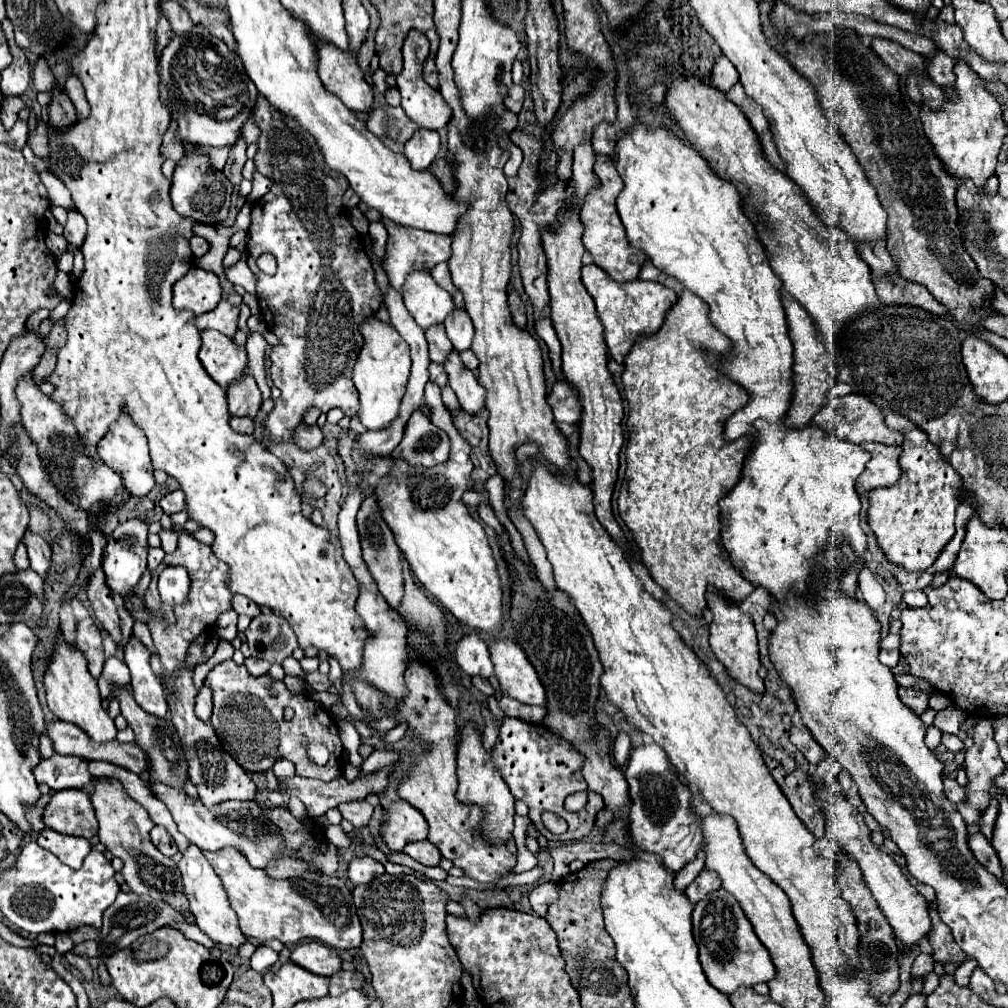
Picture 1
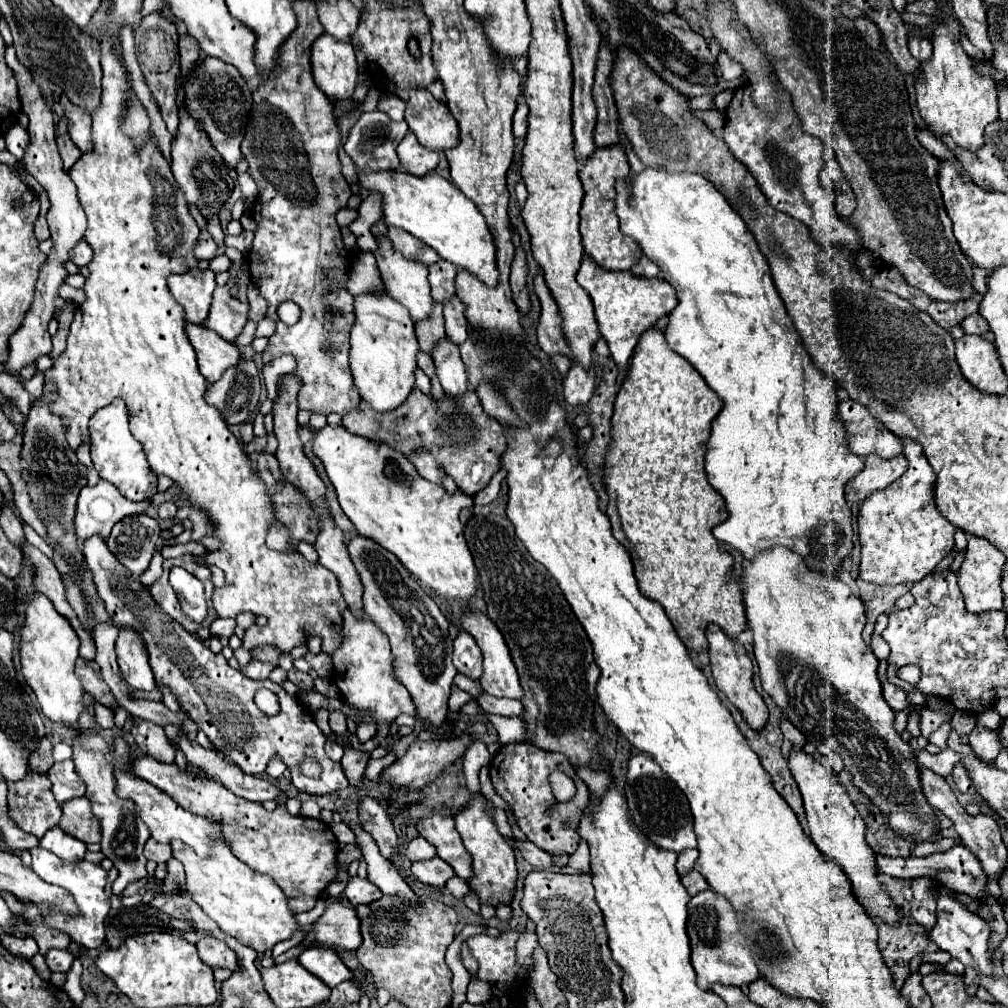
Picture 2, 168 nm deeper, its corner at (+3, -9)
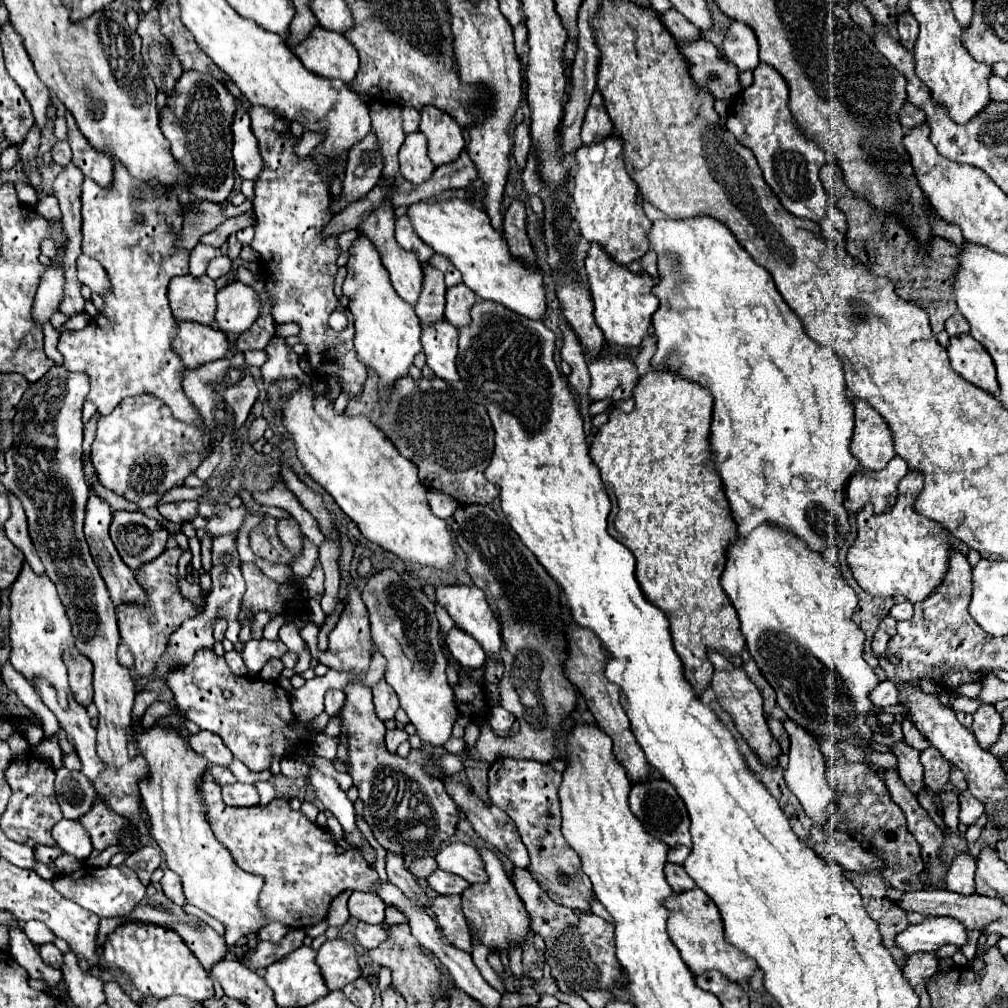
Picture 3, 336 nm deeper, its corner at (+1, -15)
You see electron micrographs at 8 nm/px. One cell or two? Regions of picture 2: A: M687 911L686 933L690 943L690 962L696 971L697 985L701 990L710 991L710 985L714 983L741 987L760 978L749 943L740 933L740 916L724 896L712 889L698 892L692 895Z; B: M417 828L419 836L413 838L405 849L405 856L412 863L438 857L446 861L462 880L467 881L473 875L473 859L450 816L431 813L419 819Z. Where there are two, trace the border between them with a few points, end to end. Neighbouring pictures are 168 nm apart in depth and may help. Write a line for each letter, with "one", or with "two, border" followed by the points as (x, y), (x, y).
A: one
B: two, border (419, 835), (434, 848), (437, 856)

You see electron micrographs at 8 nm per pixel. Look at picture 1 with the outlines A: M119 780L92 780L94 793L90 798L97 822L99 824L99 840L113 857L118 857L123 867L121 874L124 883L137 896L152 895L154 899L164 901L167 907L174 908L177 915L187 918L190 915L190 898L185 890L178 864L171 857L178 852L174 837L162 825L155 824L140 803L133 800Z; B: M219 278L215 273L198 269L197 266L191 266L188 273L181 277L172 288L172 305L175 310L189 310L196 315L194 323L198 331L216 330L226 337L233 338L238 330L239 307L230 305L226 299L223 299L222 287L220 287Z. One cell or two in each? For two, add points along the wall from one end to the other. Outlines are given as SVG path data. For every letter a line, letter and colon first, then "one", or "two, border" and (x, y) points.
A: two, border (155, 824), (149, 832), (150, 841), (170, 858)
B: two, border (222, 298), (215, 308), (196, 316)

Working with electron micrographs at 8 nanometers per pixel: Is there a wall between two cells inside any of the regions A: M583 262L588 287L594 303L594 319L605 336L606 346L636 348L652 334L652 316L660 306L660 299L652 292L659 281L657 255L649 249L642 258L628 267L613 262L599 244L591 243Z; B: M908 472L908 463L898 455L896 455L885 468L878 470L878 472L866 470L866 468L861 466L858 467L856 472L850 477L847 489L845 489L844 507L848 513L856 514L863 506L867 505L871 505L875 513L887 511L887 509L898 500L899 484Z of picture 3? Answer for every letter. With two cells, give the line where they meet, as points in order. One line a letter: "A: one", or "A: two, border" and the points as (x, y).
A: two, border (626, 267), (634, 273), (646, 272), (655, 282)
B: one

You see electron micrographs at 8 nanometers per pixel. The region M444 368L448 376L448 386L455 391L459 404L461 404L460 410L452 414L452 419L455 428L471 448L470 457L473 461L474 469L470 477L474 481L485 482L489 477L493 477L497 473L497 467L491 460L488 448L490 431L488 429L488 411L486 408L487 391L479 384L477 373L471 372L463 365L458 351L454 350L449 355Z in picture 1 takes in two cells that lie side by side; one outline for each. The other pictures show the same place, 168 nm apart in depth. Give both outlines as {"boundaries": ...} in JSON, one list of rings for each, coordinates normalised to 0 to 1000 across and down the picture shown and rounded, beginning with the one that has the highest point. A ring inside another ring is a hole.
{"boundaries":[[[[450,347],[441,360],[444,383],[453,391],[456,407],[474,413],[482,405],[483,388],[475,381],[473,370],[459,362],[456,351]]],[[[483,405],[477,407],[474,413],[455,407],[448,411],[448,416],[451,425],[467,444],[466,453],[470,461],[466,472],[468,476],[481,478],[492,471],[493,463],[487,456],[484,444],[486,428]]]]}

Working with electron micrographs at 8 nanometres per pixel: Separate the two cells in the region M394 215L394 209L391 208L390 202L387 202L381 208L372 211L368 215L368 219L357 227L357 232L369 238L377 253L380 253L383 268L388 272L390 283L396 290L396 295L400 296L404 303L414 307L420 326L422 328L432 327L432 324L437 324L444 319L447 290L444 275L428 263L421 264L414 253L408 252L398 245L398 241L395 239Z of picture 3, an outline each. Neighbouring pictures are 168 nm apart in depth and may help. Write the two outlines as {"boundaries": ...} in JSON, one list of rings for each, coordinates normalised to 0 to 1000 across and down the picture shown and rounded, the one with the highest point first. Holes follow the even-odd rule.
{"boundaries":[[[[387,200],[382,201],[378,206],[373,206],[365,213],[365,217],[361,221],[357,221],[354,225],[354,230],[366,236],[368,242],[373,246],[374,251],[377,251],[380,266],[385,270],[387,281],[393,293],[397,294],[401,301],[412,305],[419,291],[421,280],[421,265],[409,250],[401,248],[395,239],[392,237],[392,215],[391,207],[388,206]]],[[[425,261],[421,265],[421,280],[415,301],[411,305],[419,325],[429,324],[440,316],[442,283],[440,273]]]]}

